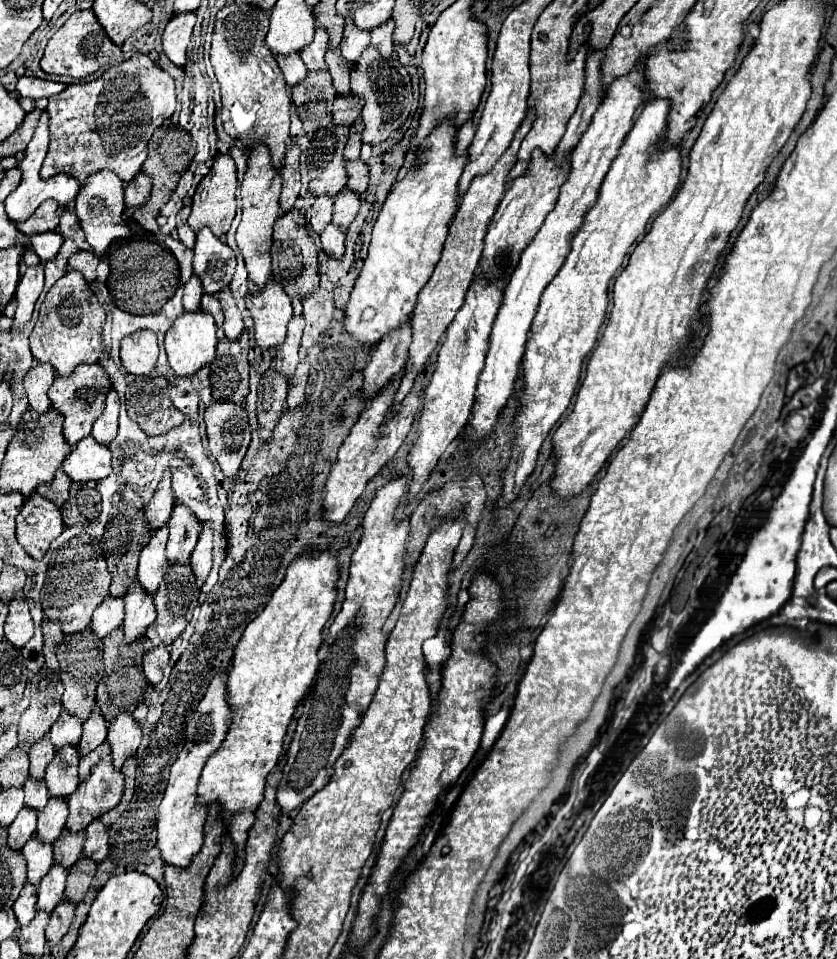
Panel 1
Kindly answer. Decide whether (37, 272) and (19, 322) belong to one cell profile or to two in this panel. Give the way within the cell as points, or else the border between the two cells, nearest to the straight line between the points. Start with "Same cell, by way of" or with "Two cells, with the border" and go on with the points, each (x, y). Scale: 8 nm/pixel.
Same cell, by way of (40, 281)

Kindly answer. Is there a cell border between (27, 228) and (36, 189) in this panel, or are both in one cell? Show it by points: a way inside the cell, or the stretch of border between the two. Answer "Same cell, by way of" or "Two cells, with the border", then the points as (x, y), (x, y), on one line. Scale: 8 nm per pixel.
Two cells, with the border (12, 222), (22, 222), (29, 219), (31, 214), (44, 201), (48, 200), (56, 202), (59, 205), (59, 210), (62, 211)

